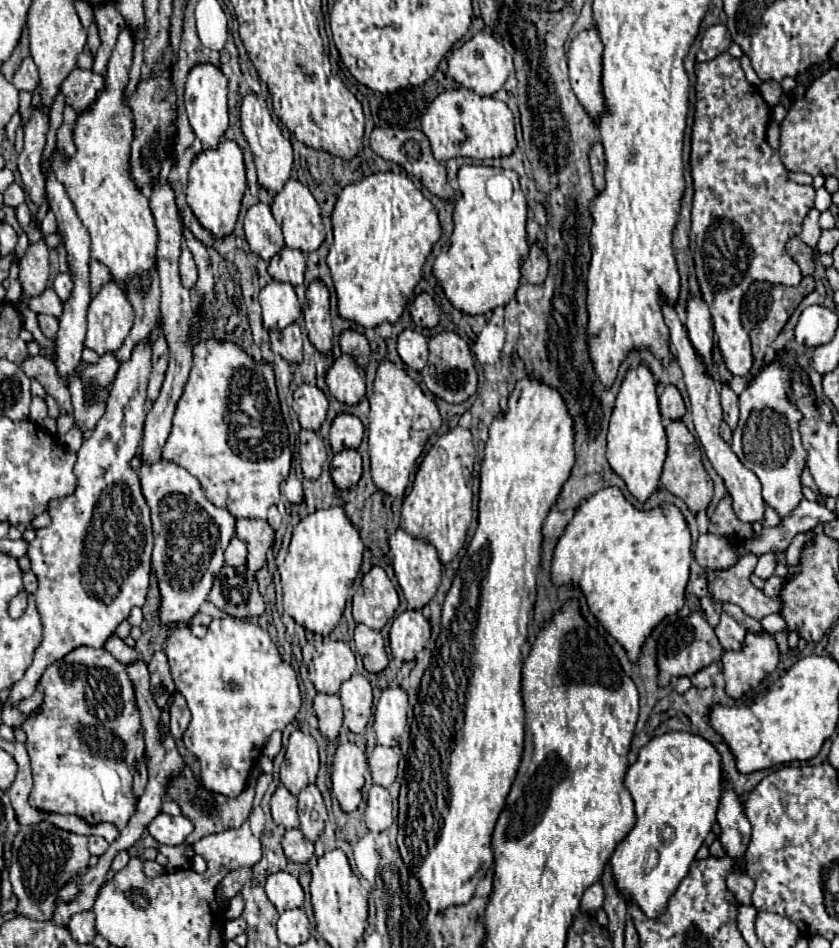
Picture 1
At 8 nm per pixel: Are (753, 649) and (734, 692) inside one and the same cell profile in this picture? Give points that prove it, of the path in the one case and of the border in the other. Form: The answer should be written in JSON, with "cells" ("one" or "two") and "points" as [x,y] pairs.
{"cells":"one","points":[[747,661],[735,691]]}

